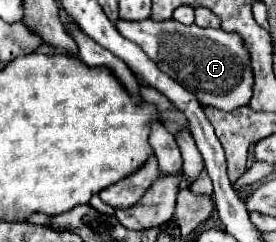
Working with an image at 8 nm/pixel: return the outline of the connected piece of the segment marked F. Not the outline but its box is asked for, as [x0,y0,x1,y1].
[116,19,254,111]

